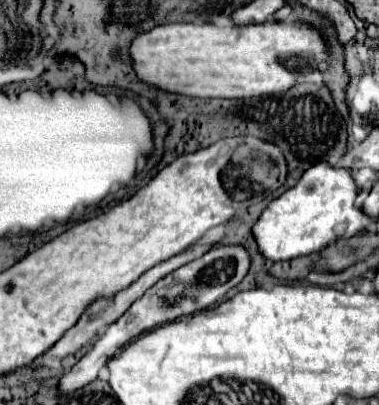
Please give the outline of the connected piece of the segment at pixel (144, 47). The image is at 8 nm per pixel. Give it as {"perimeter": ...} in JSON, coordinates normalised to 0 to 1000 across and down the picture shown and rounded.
{"perimeter":[[[435,57],[361,86],[340,116],[351,175],[372,205],[493,240],[652,244],[736,230],[778,210],[789,185],[831,175],[863,146],[847,86],[815,62],[726,57],[652,67],[562,67],[515,57]]]}

